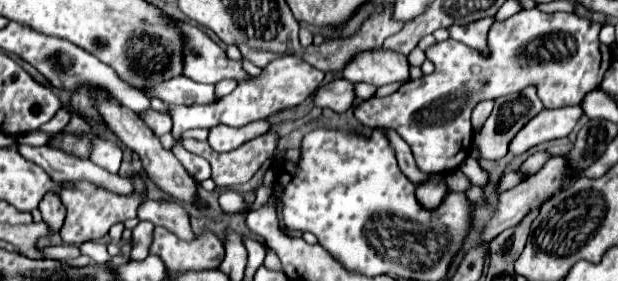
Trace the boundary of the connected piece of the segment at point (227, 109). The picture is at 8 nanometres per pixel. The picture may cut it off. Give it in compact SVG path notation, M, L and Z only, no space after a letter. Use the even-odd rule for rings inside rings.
M283 56L279 60L271 60L271 64L267 64L259 76L241 80L229 96L225 96L223 100L219 100L215 104L207 104L207 106L167 104L167 108L171 112L171 120L173 120L173 136L179 138L185 130L213 128L217 124L241 128L249 122L269 118L275 112L281 112L285 108L295 108L295 106L303 104L317 90L317 86L323 82L323 78L325 78L325 72L309 66L305 60L301 60L297 56Z

